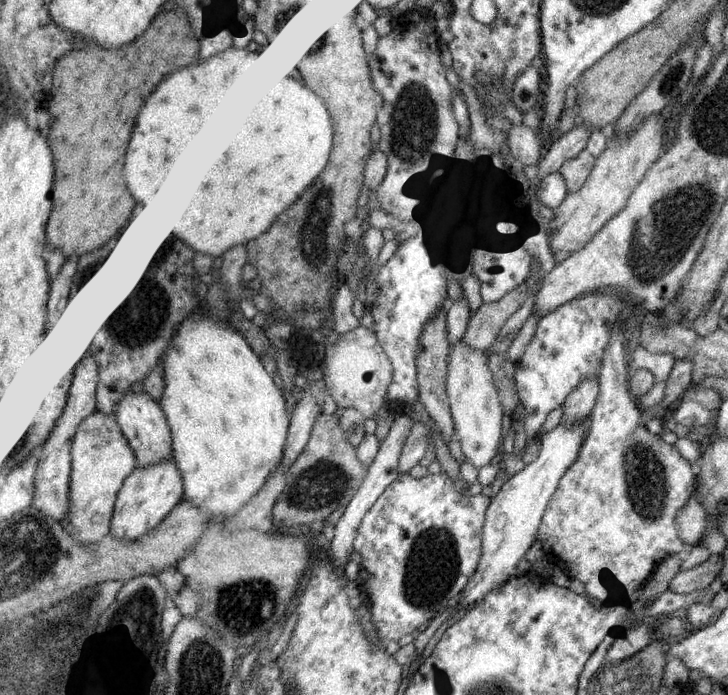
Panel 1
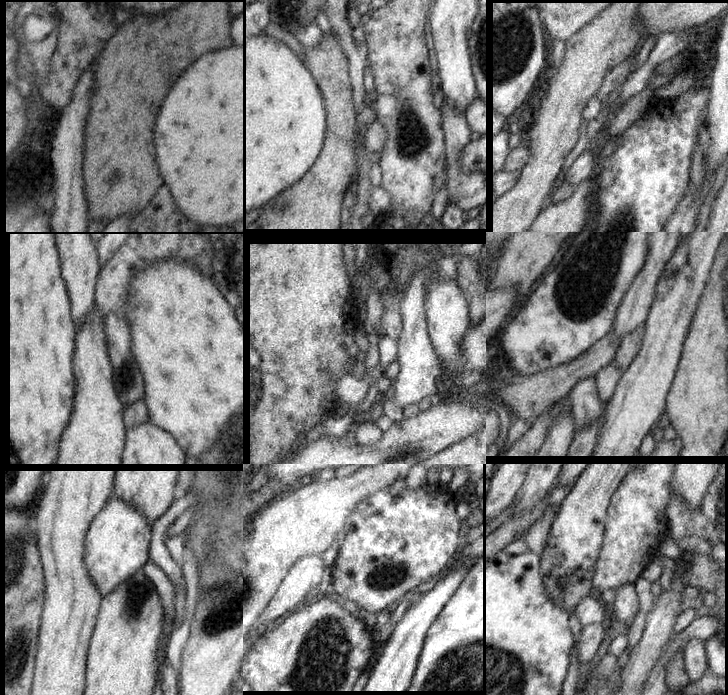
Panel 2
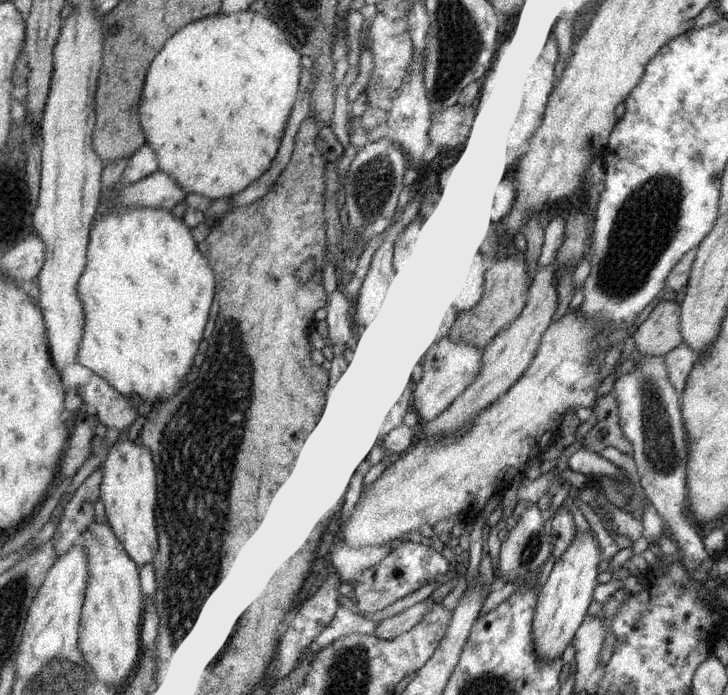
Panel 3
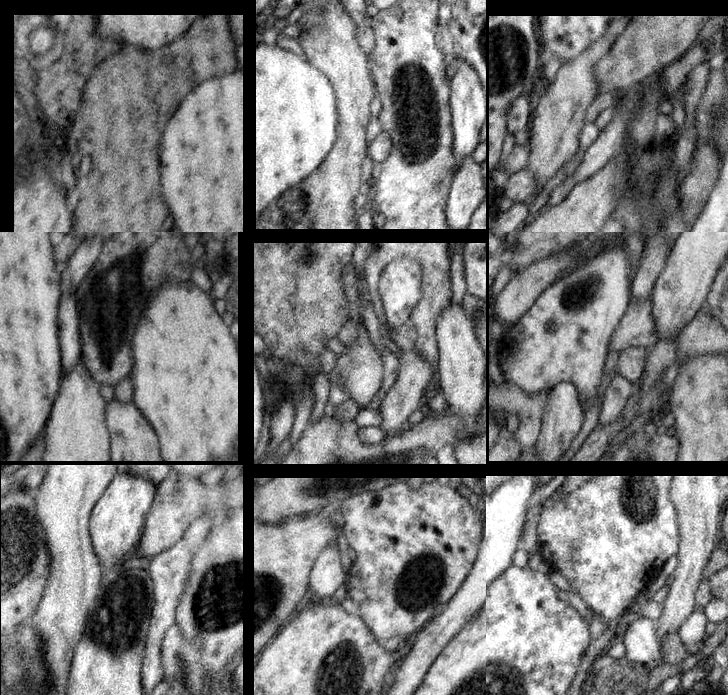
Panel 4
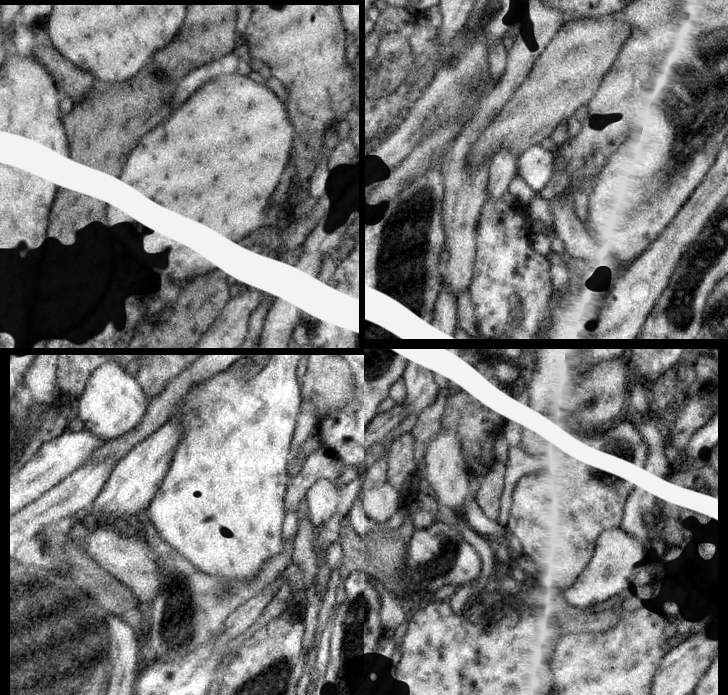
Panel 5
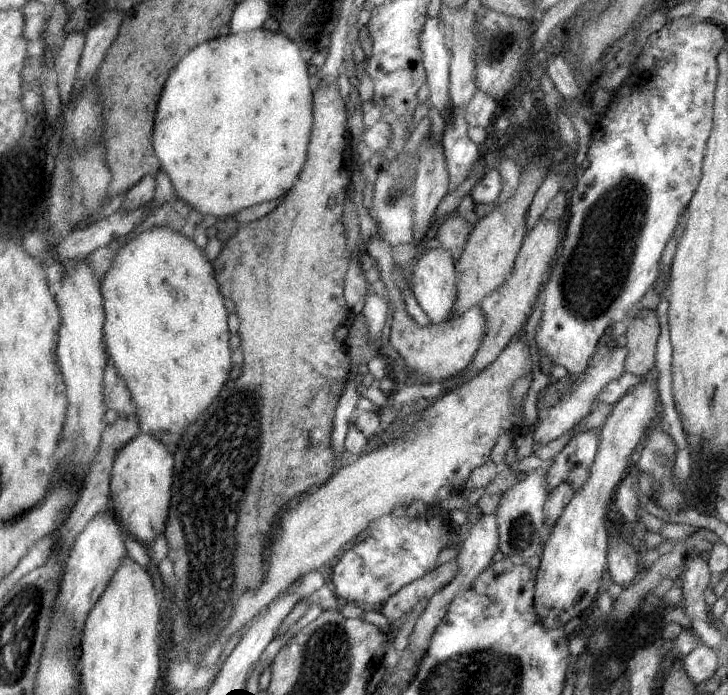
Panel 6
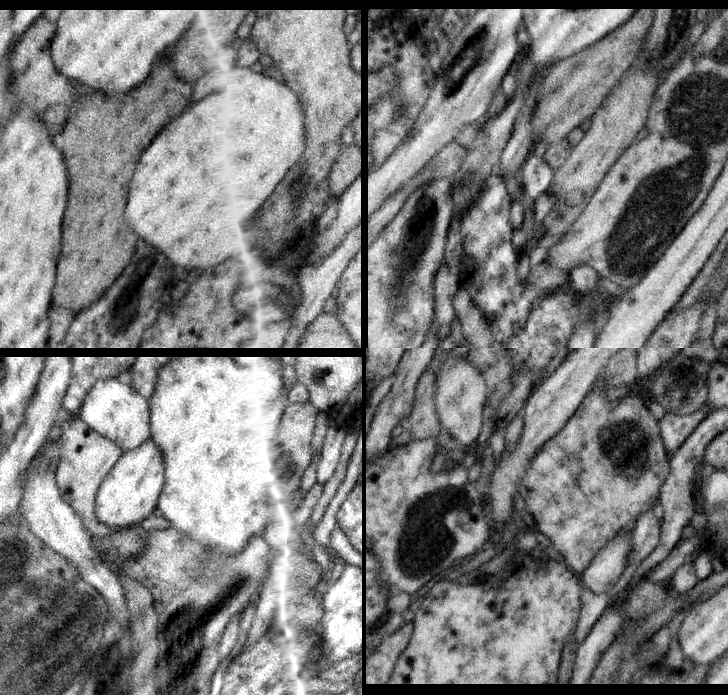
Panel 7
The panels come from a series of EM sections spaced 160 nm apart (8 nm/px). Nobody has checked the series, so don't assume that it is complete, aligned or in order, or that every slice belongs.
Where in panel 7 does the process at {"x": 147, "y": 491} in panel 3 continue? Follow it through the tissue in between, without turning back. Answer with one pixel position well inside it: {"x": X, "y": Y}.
{"x": 117, "y": 411}

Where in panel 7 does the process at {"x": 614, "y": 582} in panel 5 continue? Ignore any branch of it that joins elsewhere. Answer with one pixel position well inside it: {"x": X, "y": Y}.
{"x": 603, "y": 573}

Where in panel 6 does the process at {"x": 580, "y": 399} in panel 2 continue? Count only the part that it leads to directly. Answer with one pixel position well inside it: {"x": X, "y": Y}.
{"x": 572, "y": 464}

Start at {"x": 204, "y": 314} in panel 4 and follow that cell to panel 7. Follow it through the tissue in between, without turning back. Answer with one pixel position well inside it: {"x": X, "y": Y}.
{"x": 220, "y": 429}

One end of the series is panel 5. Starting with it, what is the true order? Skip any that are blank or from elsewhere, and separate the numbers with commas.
5, 7, 1, 4, 2, 6, 3

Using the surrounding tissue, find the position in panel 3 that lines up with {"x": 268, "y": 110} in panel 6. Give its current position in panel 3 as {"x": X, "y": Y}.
{"x": 252, "y": 101}

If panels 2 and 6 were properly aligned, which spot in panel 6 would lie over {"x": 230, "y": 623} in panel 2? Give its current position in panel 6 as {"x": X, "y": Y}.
{"x": 226, "y": 616}

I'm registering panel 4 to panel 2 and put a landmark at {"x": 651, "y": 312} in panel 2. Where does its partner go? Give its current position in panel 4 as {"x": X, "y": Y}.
{"x": 654, "y": 318}

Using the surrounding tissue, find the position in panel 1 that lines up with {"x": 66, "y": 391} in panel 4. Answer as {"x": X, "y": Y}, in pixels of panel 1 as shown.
{"x": 86, "y": 406}

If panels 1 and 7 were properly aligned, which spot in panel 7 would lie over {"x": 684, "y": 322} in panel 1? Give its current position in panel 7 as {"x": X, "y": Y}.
{"x": 670, "y": 309}

